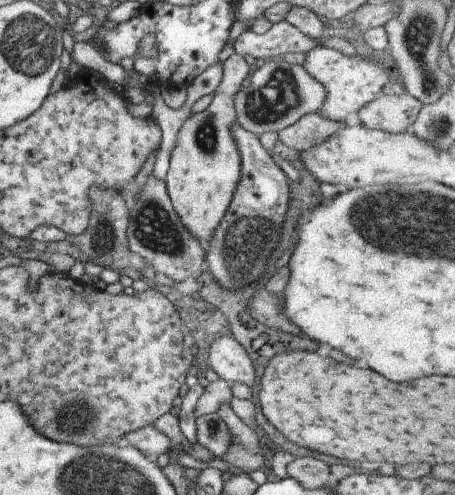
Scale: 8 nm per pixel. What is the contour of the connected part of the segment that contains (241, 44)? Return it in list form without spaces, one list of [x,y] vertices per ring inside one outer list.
[[[285,19],[274,23],[263,34],[253,33],[248,30],[239,34],[233,41],[232,47],[238,55],[253,57],[255,60],[268,60],[284,57],[285,53],[293,53],[302,56],[305,51],[317,48],[317,43],[309,37],[305,37],[293,25],[289,25]]]

